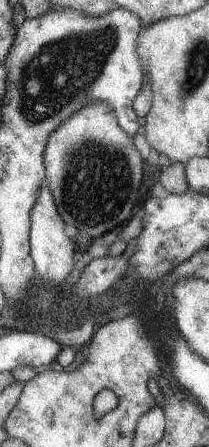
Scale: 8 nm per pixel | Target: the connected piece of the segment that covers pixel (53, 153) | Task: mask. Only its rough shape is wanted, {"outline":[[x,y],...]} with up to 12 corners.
{"outline":[[102,101],[48,135],[64,224],[99,239],[134,216],[143,159]]}

